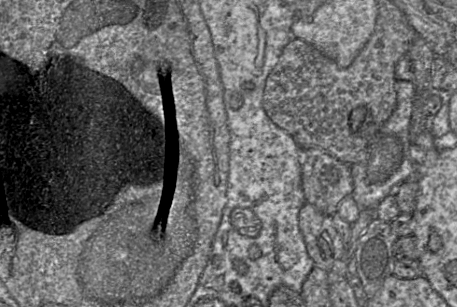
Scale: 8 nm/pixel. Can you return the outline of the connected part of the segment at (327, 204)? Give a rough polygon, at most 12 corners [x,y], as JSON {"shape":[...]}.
{"shape":[[302,149],[305,200],[326,215],[352,194],[350,166]]}

